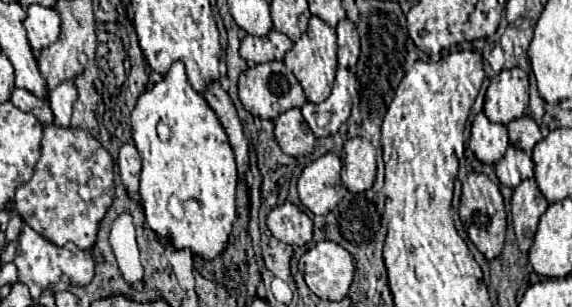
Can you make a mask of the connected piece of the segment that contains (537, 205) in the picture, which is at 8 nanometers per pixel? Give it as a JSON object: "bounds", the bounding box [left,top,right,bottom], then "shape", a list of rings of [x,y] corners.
{"bounds":[512,179,548,255],"shape":[[[534,179],[520,183],[512,195],[512,221],[520,251],[526,255],[532,247],[540,215],[548,209],[548,201],[540,193]]]}

